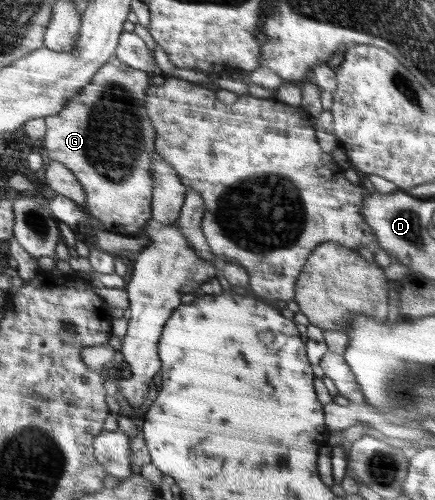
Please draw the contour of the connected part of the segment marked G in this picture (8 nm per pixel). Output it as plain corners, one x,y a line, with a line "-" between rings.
114,57
61,113
46,118
45,150
51,162
62,162
76,173
87,190
89,212
105,224
105,229
124,236
143,232
152,217
152,171
157,131
145,109
148,84
150,80
146,71
127,66

